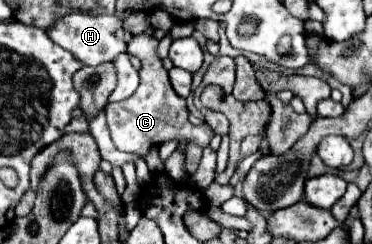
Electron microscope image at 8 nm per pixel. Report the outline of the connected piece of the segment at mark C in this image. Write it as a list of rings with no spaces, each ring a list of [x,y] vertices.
[[[151,31],[135,35],[133,41],[127,45],[127,51],[141,59],[141,69],[139,69],[141,83],[139,83],[137,91],[131,97],[127,97],[125,101],[119,101],[119,103],[109,103],[105,107],[113,143],[121,151],[137,153],[141,157],[145,157],[153,147],[159,147],[159,145],[163,145],[167,141],[195,143],[199,147],[207,147],[211,137],[213,137],[213,131],[207,129],[205,125],[195,127],[189,121],[187,103],[185,103],[185,99],[181,99],[173,91],[173,87],[169,83],[167,69],[163,67],[163,61],[157,55],[157,45],[159,45],[159,41],[151,35]]]

